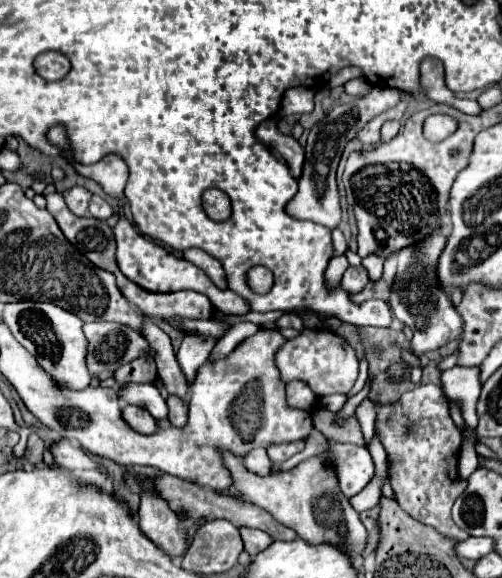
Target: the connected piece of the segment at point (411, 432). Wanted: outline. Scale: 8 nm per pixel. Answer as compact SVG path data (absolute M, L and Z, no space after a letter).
M417 385L413 391L401 395L395 405L383 405L377 415L377 429L385 429L383 445L391 459L391 487L393 497L401 509L413 519L435 527L453 541L463 541L469 537L451 519L453 501L465 491L467 481L457 473L461 431L449 417L447 397L441 385Z

